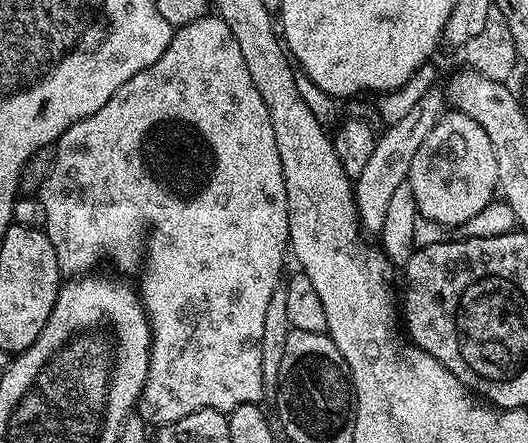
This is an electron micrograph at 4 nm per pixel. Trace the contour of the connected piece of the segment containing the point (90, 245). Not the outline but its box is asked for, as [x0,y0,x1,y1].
[39,16,289,427]

